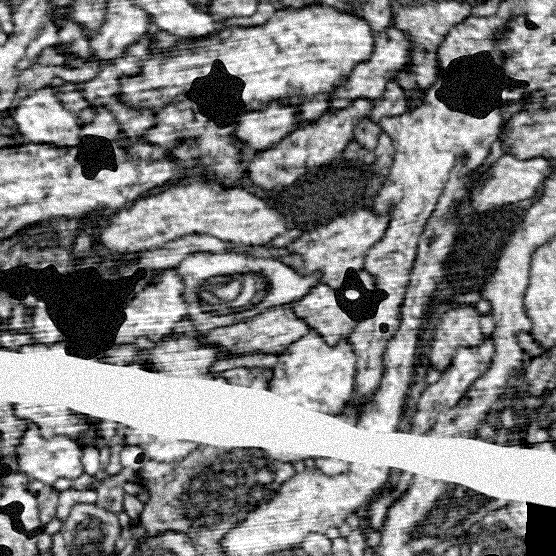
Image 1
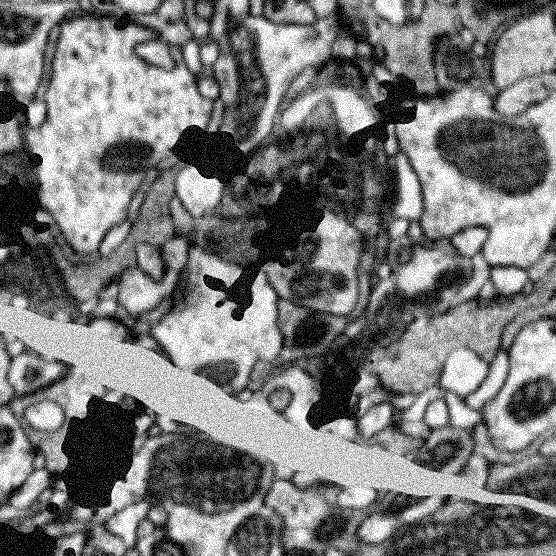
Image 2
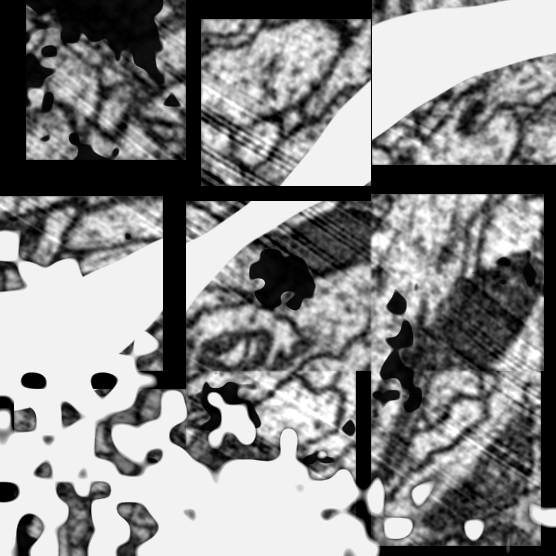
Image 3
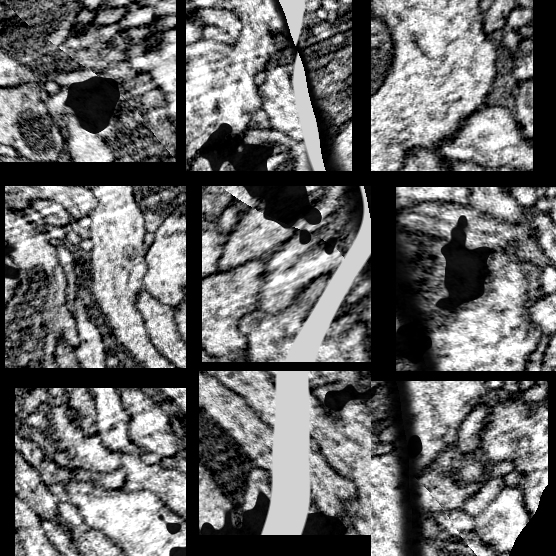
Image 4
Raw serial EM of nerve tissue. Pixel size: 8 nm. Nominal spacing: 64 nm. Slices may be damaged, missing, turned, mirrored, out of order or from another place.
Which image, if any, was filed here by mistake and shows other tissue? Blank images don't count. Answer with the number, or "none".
2

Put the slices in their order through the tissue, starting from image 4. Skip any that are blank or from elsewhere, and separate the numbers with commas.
4, 1, 3

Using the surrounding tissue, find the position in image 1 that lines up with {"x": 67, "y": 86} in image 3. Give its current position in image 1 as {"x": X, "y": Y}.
{"x": 47, "y": 132}

